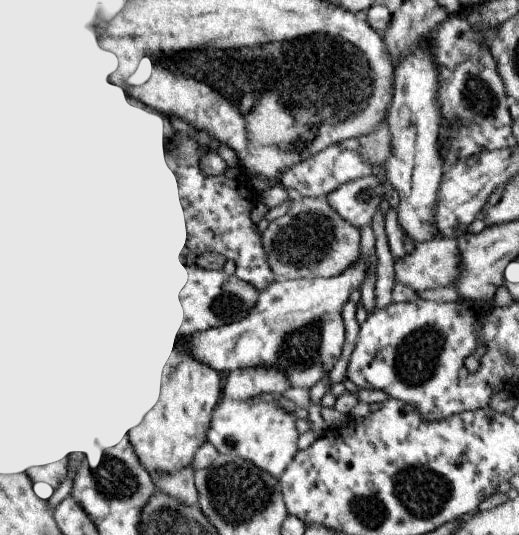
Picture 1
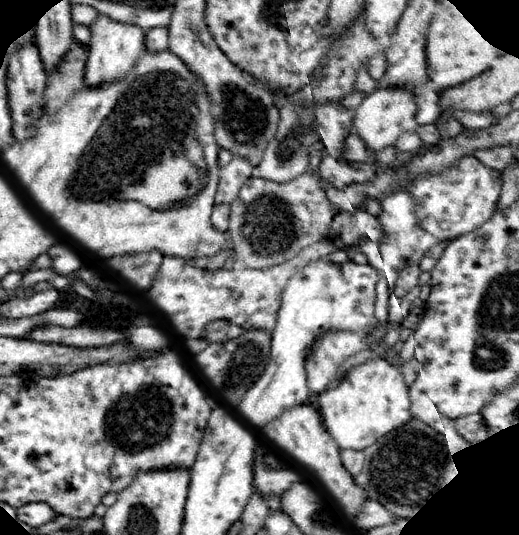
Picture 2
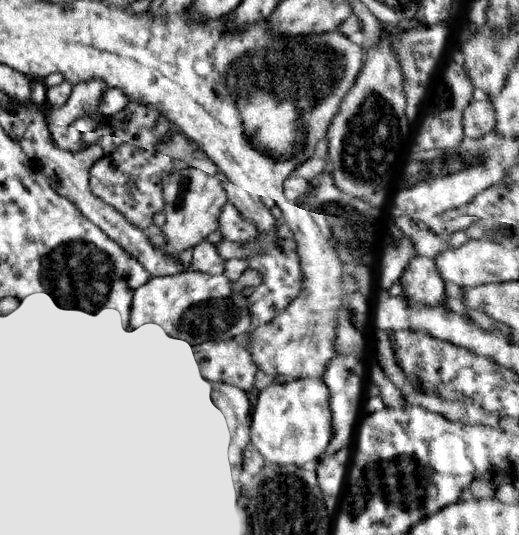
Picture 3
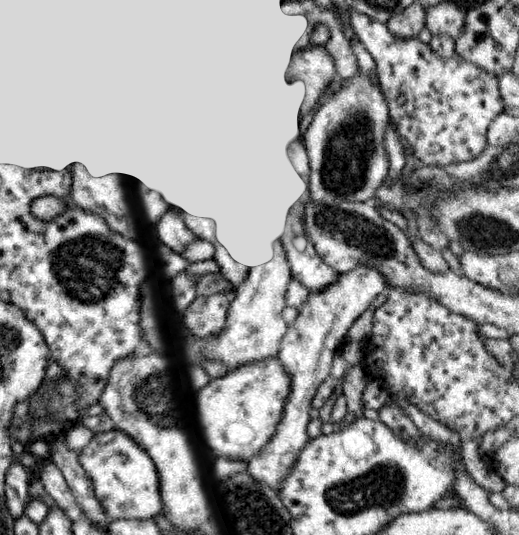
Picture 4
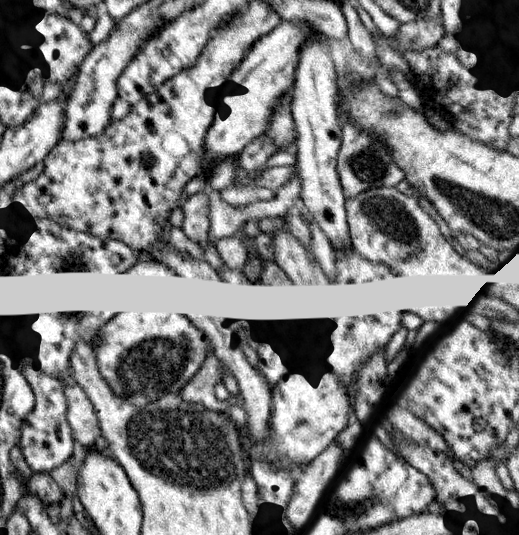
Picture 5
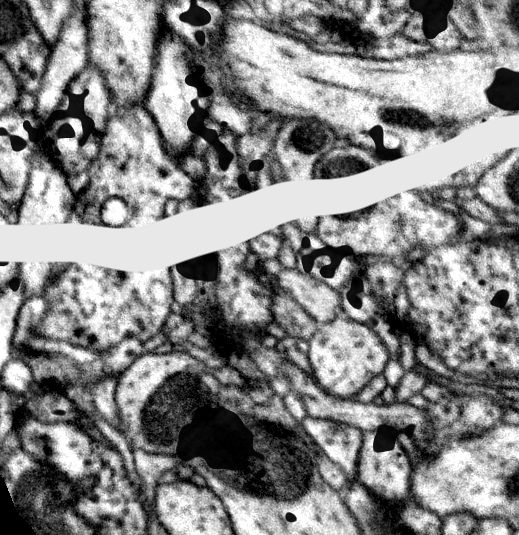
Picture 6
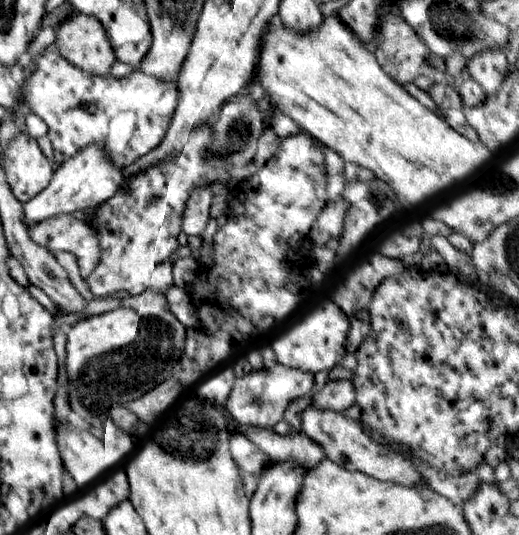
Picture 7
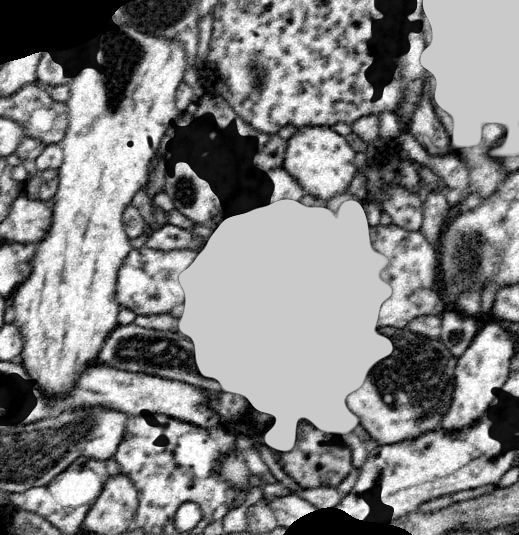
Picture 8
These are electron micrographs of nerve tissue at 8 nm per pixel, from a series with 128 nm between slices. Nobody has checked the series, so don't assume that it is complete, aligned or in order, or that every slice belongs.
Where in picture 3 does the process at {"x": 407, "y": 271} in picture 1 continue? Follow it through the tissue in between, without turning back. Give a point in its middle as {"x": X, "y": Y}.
{"x": 478, "y": 262}

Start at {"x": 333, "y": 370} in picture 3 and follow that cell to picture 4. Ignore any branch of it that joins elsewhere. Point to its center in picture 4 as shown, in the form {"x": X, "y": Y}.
{"x": 325, "y": 316}

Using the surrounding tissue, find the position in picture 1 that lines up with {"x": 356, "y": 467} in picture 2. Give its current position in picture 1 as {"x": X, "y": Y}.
{"x": 214, "y": 461}

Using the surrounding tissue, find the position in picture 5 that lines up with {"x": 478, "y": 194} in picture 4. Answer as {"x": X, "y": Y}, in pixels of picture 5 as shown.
{"x": 498, "y": 182}

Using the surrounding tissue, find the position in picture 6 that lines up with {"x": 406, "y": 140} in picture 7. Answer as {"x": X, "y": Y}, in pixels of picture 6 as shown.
{"x": 320, "y": 83}

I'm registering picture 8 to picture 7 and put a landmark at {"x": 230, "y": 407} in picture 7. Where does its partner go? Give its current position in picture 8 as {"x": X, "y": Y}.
{"x": 421, "y": 223}

